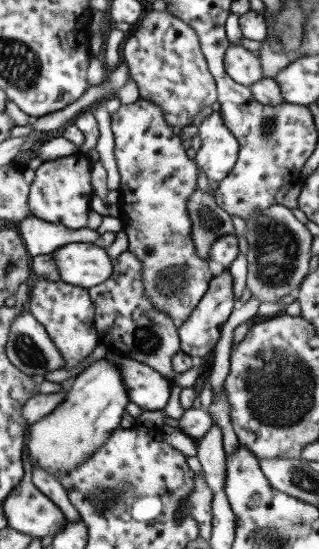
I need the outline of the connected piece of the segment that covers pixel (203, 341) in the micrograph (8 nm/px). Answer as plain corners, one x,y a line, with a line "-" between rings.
225,269
219,276
212,278
207,293
198,302
190,317
178,328
180,351
197,361
213,351
221,336
221,327
227,322
236,305
237,302
233,299
233,278
230,270

